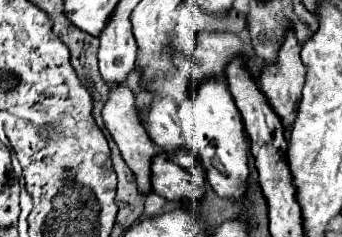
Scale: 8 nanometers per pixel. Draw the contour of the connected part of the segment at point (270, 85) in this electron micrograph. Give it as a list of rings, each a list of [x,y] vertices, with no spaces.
[[[288,31],[286,41],[278,51],[276,63],[266,65],[260,75],[260,89],[264,89],[272,109],[276,109],[280,119],[284,119],[284,135],[290,135],[292,123],[296,119],[304,77],[306,67],[300,61],[300,45],[294,33]]]

